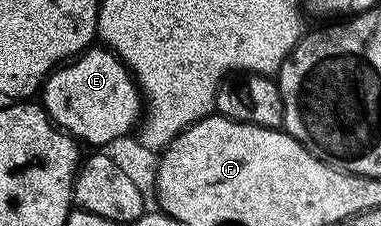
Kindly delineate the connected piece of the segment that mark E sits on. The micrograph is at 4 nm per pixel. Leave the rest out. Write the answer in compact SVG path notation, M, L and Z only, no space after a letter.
M91 47L42 82L40 104L63 133L94 145L90 147L110 147L106 145L135 128L140 117L140 90L129 69L109 49Z

